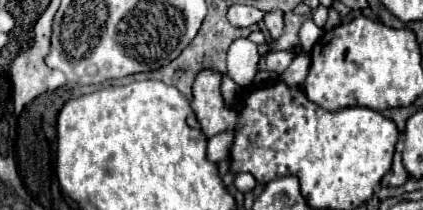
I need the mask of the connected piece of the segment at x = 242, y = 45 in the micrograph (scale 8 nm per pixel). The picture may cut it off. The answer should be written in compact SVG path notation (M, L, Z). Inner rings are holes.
M237 39L231 43L227 53L227 75L239 85L249 87L257 73L259 51L249 39Z

